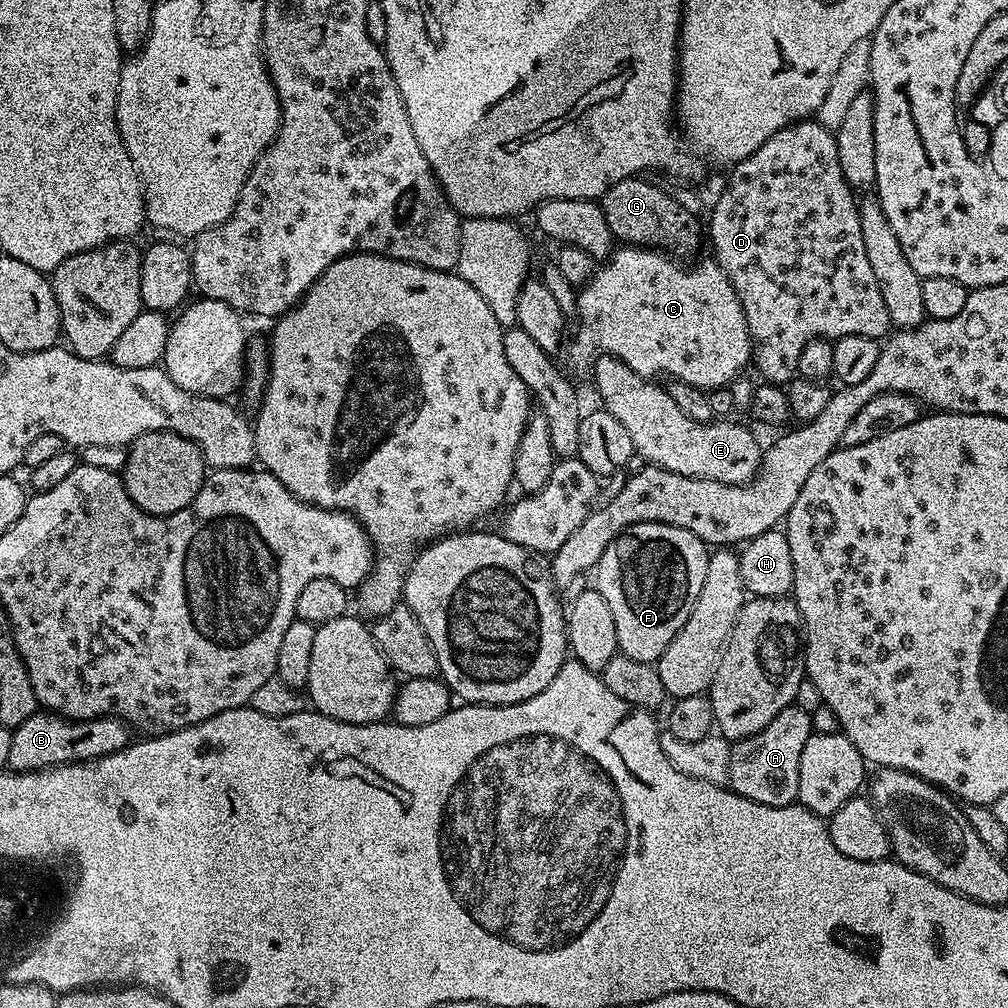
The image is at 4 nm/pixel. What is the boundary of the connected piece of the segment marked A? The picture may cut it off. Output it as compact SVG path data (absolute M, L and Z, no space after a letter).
M789 706L783 708L758 734L732 744L728 784L742 798L750 798L766 806L784 808L798 800L798 766L802 762L802 746L812 737L812 713Z

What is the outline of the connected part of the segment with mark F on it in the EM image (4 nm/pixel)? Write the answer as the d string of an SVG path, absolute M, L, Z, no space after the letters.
M654 522L630 526L606 546L594 569L594 588L602 594L602 598L606 598L606 606L610 606L610 614L614 614L616 646L623 655L638 658L638 662L647 664L655 664L660 659L674 634L678 634L686 618L690 618L694 602L698 602L702 582L706 582L709 555L704 541L690 534L690 530Z

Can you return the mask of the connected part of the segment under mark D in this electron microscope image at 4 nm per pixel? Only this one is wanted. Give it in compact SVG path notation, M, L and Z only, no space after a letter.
M809 118L806 120L797 120L795 124L792 124L788 128L778 130L778 134L774 134L765 144L758 146L758 150L754 150L754 154L750 154L745 160L740 161L731 169L732 177L728 180L728 185L724 188L724 193L716 200L716 205L712 208L712 225L707 225L706 232L712 235L712 248L714 253L714 259L716 263L722 266L722 270L730 278L730 282L734 286L734 290L738 294L738 298L742 302L742 310L746 314L746 326L750 330L750 338L754 345L754 368L761 372L763 379L769 384L778 384L781 386L787 385L789 381L797 375L796 367L798 366L798 357L802 354L804 347L810 343L811 340L830 340L837 341L844 336L850 334L862 334L863 336L874 336L877 338L883 337L883 332L890 328L890 321L888 318L888 311L886 310L886 302L882 302L882 290L878 290L878 282L874 282L874 270L870 270L870 262L866 258L866 245L862 242L862 226L860 225L860 210L858 207L857 197L854 195L854 189L852 189L846 182L846 178L842 174L842 165L838 163L838 146L836 145L835 135L829 129L823 128L819 122L819 119Z

